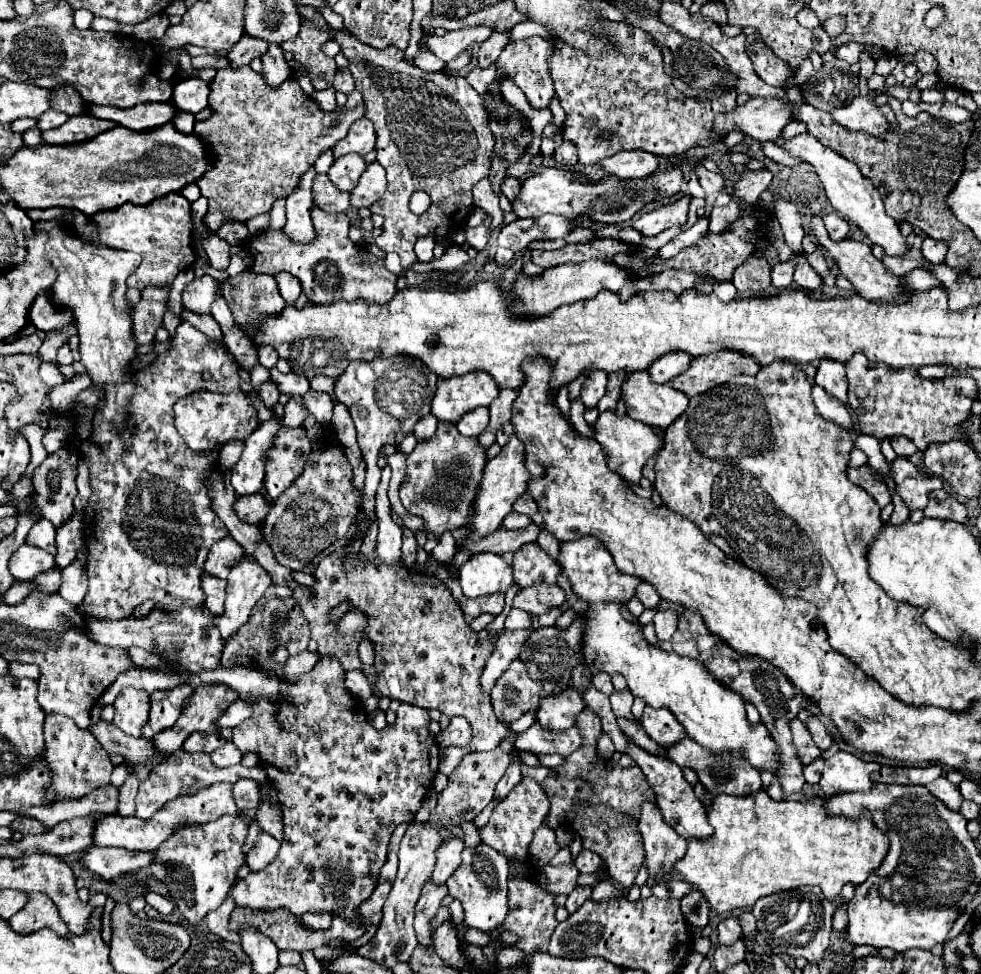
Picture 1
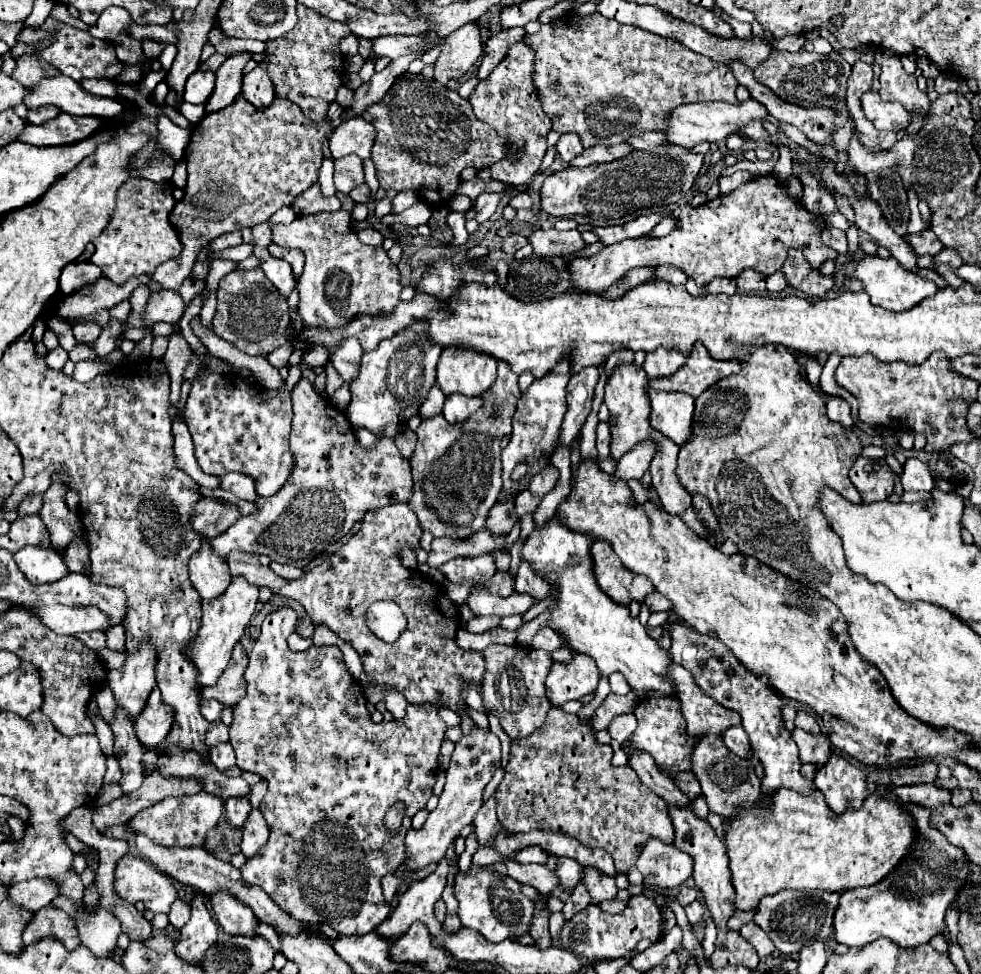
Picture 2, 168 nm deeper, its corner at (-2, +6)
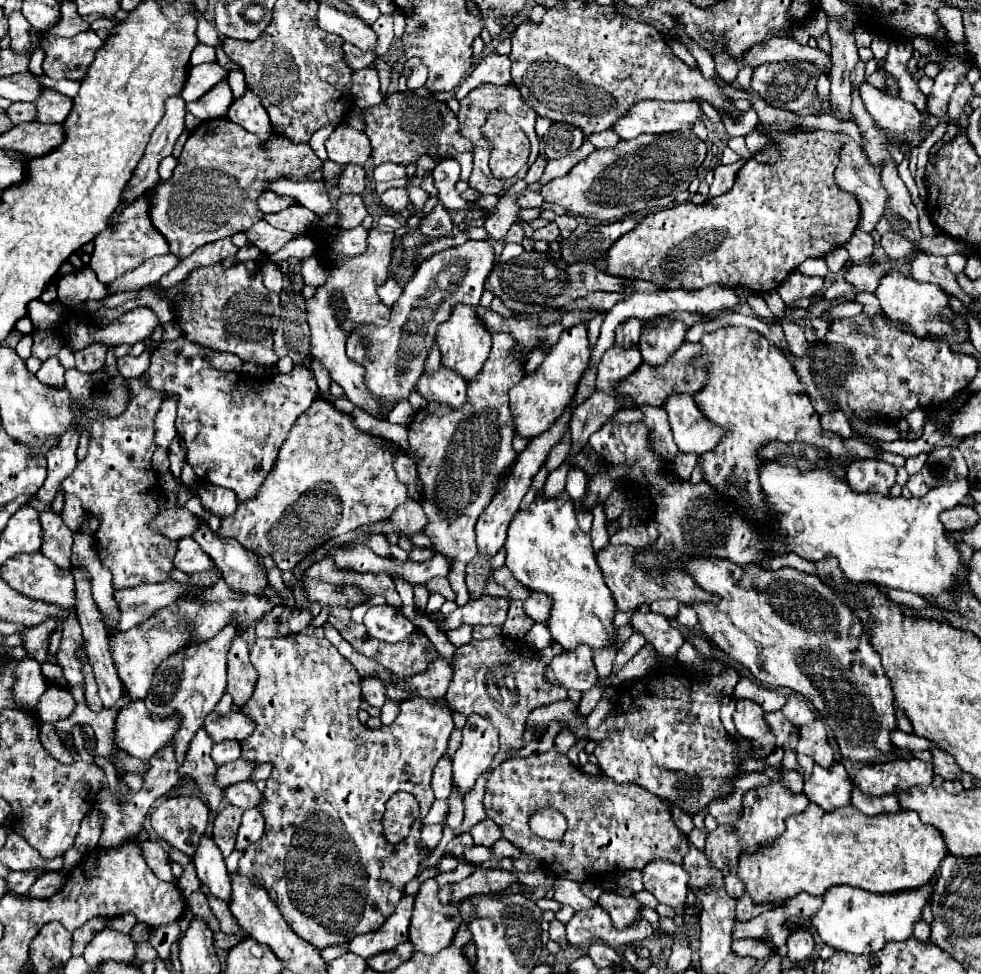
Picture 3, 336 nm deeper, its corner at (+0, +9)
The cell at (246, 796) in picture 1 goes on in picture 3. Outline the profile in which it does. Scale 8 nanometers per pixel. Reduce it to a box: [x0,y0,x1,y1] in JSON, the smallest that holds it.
[213,804,245,858]

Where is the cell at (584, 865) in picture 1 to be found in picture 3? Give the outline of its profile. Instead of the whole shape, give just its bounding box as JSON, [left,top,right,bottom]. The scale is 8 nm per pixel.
[597,892,641,930]

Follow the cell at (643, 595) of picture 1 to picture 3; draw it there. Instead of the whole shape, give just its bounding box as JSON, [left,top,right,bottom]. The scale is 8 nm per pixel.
[651,598,679,618]

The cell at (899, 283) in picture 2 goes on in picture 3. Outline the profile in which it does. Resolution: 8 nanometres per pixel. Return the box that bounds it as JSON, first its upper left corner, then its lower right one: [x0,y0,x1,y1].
[875,272,951,338]

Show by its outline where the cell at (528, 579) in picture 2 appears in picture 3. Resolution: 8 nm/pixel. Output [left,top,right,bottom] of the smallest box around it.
[523,590,551,624]

